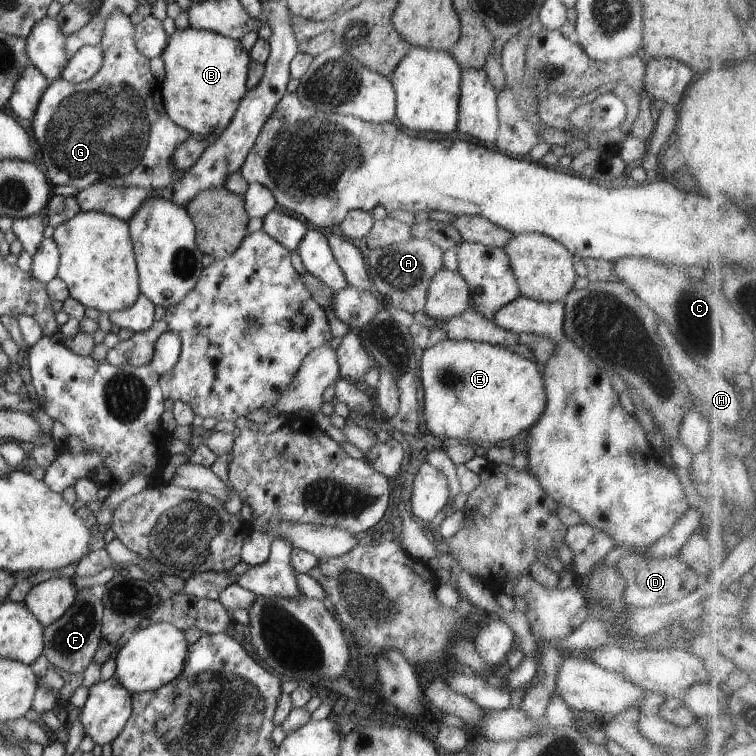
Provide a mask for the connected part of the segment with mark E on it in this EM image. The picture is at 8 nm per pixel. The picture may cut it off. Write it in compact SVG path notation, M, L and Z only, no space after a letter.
M449 337L442 342L438 342L432 348L424 349L420 352L422 354L422 360L420 360L420 382L424 387L424 415L423 428L425 432L438 436L442 439L445 438L458 438L461 441L470 443L472 446L482 446L484 443L487 446L496 446L502 443L506 443L507 440L513 440L521 432L528 432L528 430L536 424L536 422L542 417L544 410L546 409L547 395L543 380L543 374L538 370L536 362L532 360L526 360L514 352L510 352L508 347L502 347L499 345L492 345L489 343L482 343L470 340L455 340Z

